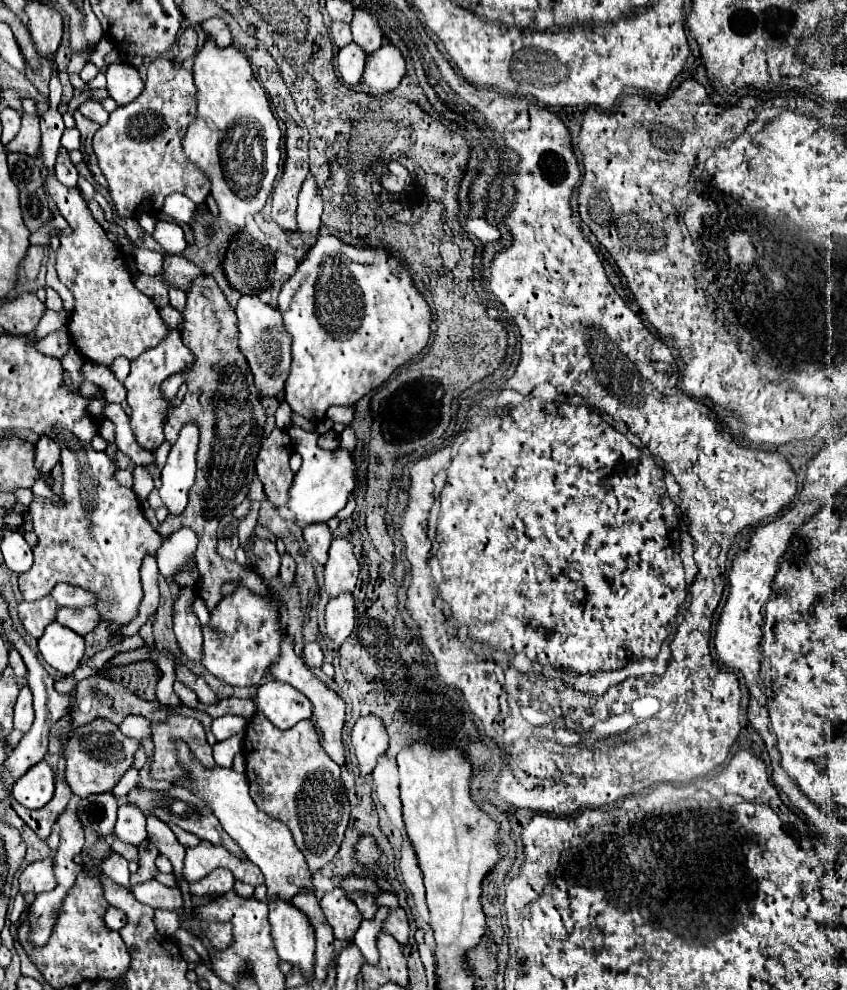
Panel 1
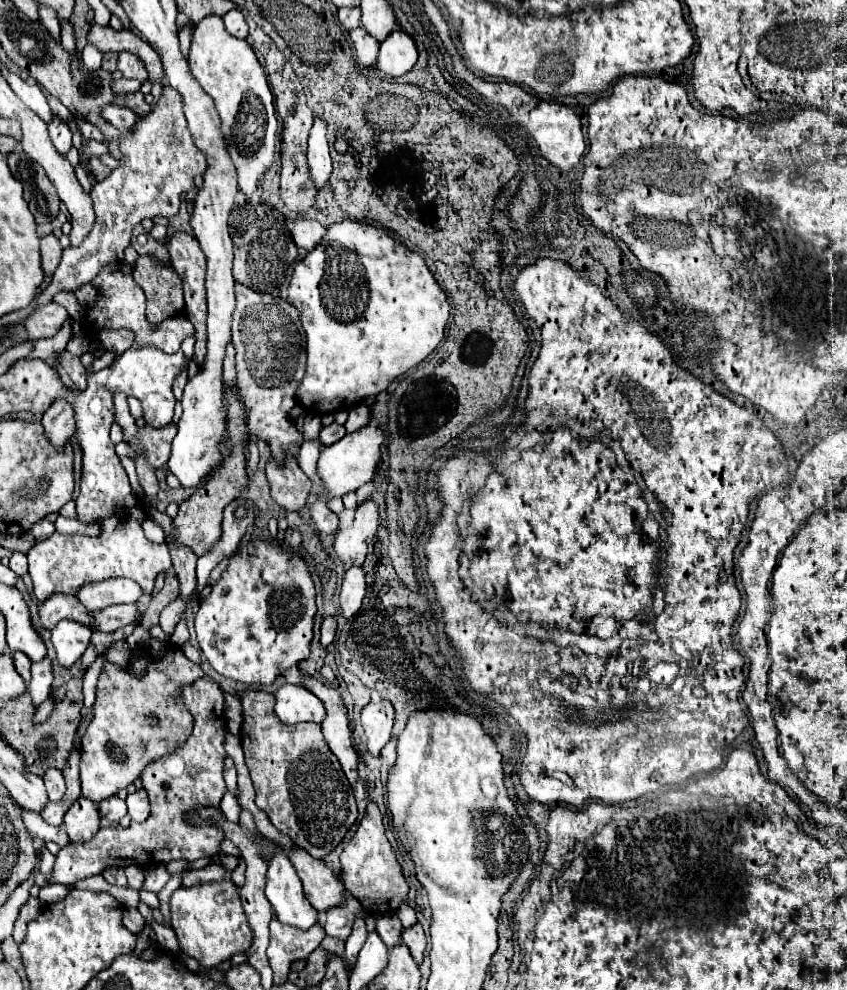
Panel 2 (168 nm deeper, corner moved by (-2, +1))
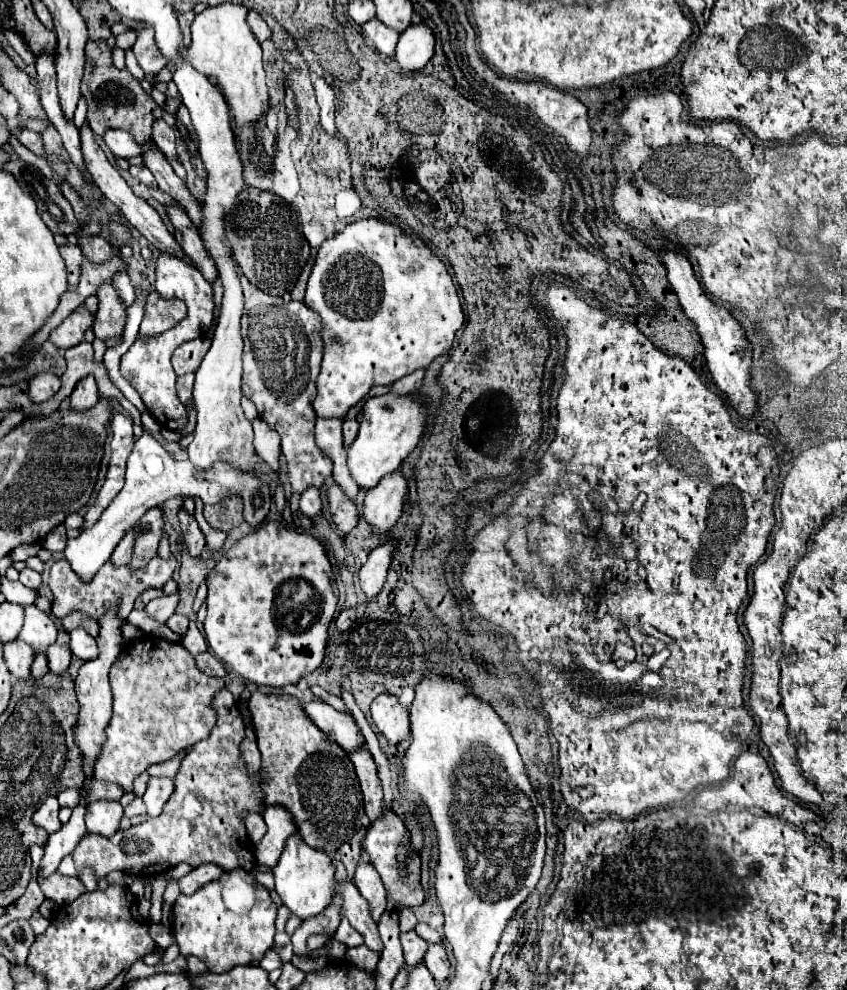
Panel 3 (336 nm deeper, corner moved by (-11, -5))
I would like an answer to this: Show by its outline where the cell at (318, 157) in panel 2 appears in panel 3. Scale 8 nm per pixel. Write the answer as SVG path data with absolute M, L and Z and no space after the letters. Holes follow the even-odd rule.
M322 79L314 81L318 105L320 105L320 125L328 135L336 135L336 125L334 125L334 91L330 85Z

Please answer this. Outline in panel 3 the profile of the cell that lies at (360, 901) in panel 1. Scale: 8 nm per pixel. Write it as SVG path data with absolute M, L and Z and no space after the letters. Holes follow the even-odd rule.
M414 931L400 933L400 943L404 947L404 959L408 967L414 967L414 963L422 961L422 955L426 951L426 941L420 939Z

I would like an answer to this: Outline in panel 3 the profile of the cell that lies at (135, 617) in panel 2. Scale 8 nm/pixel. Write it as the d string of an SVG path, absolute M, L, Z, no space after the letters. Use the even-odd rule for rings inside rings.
M174 593L174 595L164 595L164 597L158 597L158 599L150 601L144 611L146 611L148 617L156 619L158 623L166 623L168 617L174 613L176 605L178 605L178 593Z

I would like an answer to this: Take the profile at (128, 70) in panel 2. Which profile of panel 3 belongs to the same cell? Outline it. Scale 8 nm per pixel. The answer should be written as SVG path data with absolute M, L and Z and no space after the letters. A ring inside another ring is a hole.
M142 29L138 33L136 43L132 45L132 51L136 55L138 65L142 67L144 75L156 75L160 69L166 67L166 59L162 59L162 55L158 55L158 49L154 47L154 33Z

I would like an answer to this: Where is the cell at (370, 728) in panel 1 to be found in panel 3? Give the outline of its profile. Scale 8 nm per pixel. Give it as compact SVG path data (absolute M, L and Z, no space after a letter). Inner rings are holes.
M378 695L372 701L372 721L378 727L378 731L388 739L390 745L398 745L400 741L408 739L410 733L410 721L408 711L398 703L394 695Z

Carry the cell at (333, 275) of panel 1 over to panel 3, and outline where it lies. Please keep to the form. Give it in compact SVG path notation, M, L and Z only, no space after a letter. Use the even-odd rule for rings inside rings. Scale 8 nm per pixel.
M362 219L362 221L350 223L350 225L344 227L342 233L336 233L334 237L330 237L320 247L318 257L316 257L316 263L314 263L312 273L310 273L310 279L308 279L304 305L310 307L310 309L314 309L322 317L322 339L326 343L324 359L322 359L322 371L320 371L320 375L316 379L318 393L316 393L314 403L312 403L318 417L338 417L338 419L344 419L346 411L350 407L358 405L368 395L368 391L372 387L376 387L376 385L392 385L394 381L398 381L404 375L414 373L416 369L426 369L438 355L446 353L452 347L454 335L456 335L456 331L464 323L464 313L462 313L462 307L460 307L460 299L458 299L456 287L452 283L452 277L446 271L446 265L424 245L424 241L412 239L400 227L390 225L390 223L384 223L384 221L378 221L378 219Z

